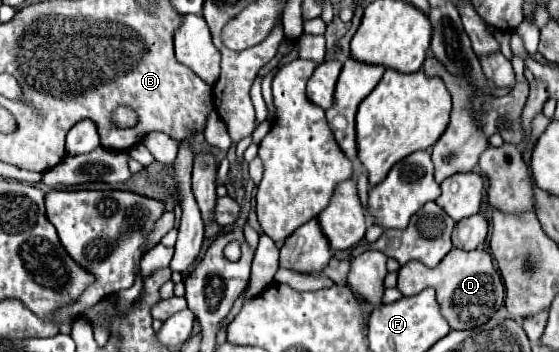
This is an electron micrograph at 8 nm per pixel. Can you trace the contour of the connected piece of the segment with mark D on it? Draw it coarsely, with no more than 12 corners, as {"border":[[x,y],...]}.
{"border":[[453,248],[435,268],[401,266],[397,288],[437,290],[453,330],[485,324],[505,300],[485,250]]}

